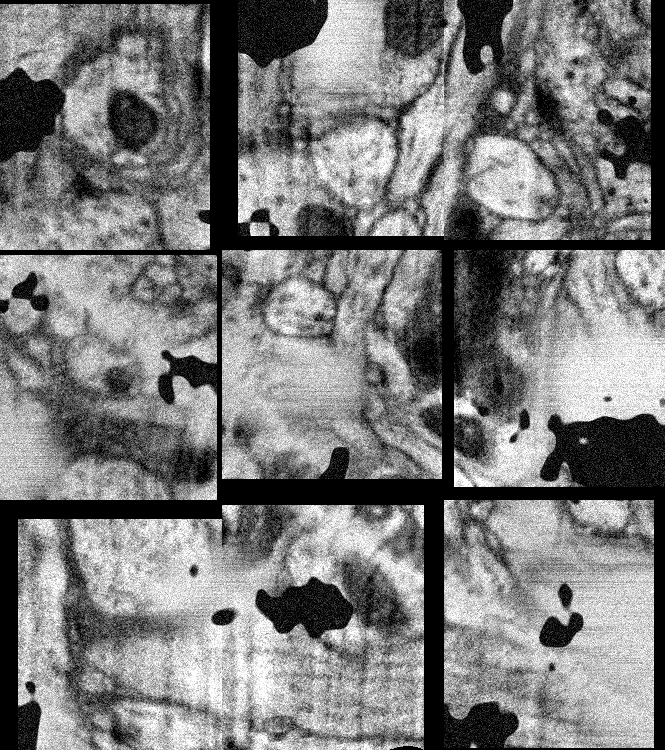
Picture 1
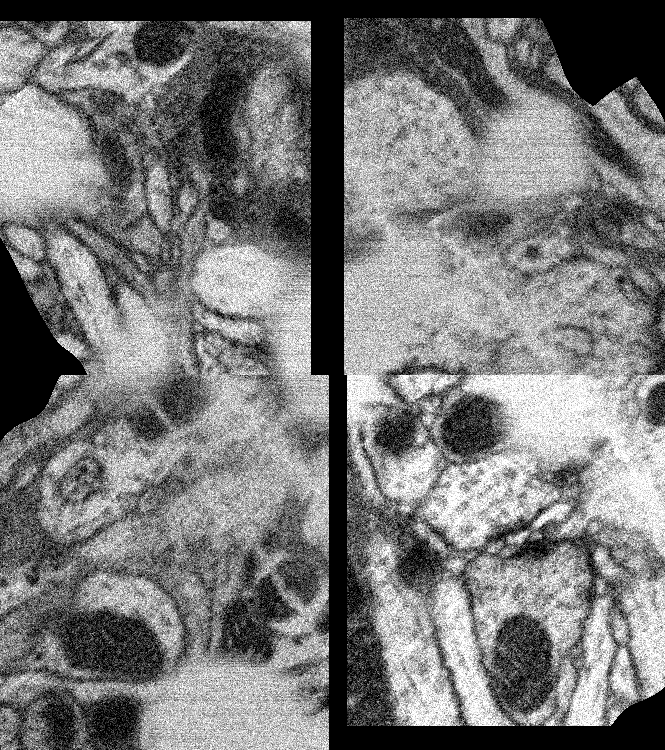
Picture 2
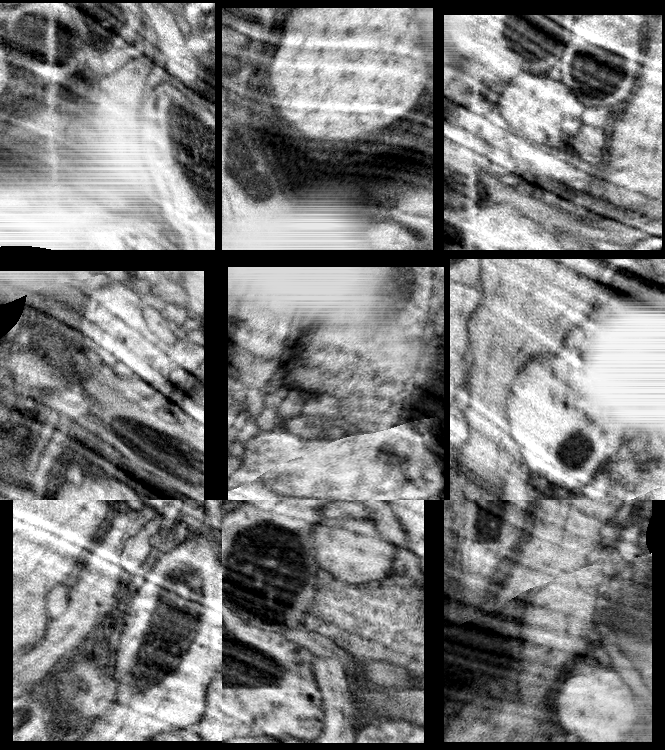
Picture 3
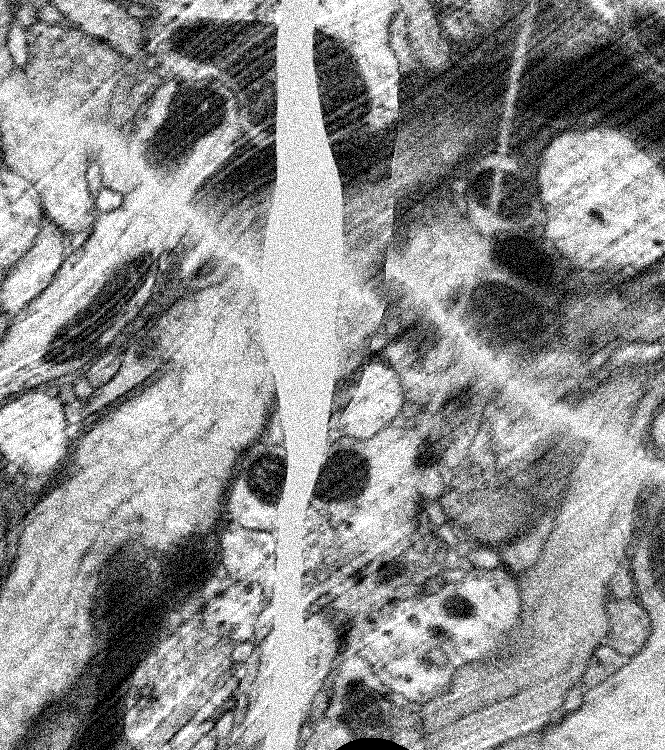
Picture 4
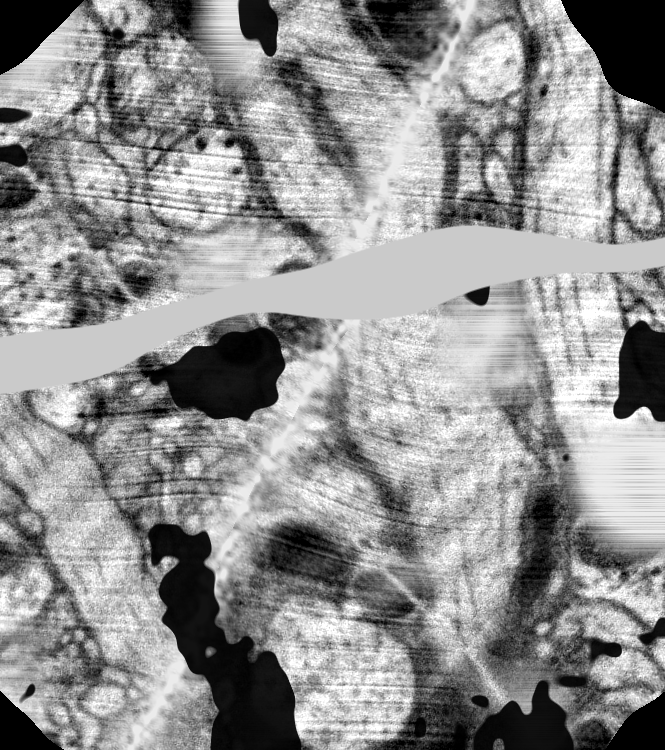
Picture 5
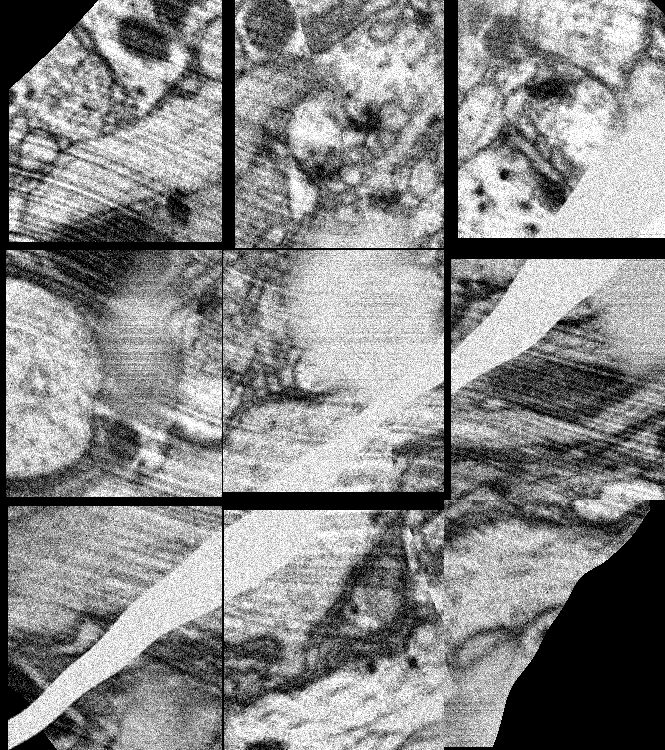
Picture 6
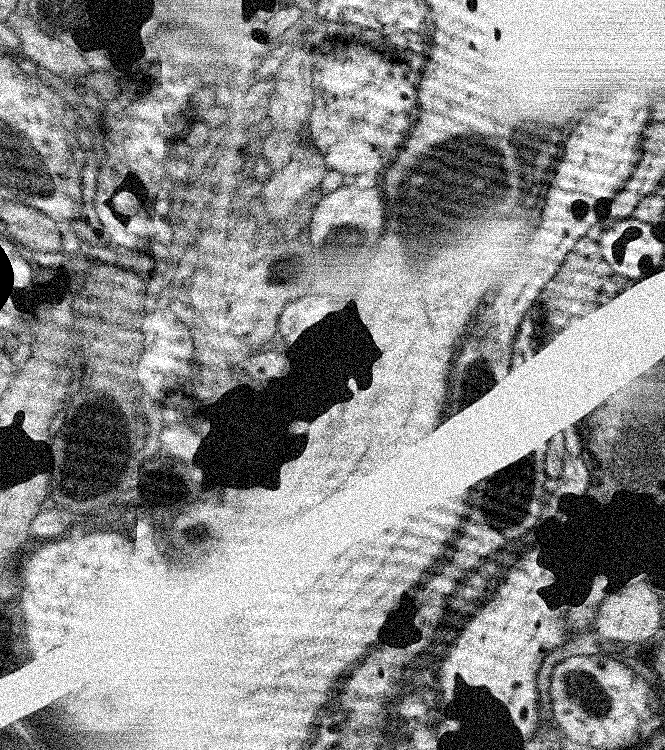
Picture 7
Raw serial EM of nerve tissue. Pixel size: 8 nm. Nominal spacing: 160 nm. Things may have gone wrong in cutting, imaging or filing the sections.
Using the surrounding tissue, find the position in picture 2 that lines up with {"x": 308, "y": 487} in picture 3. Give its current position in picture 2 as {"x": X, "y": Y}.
{"x": 496, "y": 458}

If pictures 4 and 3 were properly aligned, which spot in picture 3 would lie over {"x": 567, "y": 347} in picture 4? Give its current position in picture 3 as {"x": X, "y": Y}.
{"x": 108, "y": 422}

